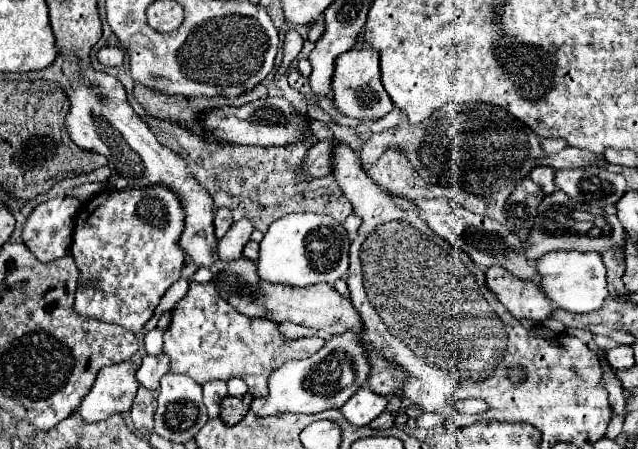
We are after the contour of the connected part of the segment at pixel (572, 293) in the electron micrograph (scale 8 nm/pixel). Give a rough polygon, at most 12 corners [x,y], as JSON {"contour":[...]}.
{"contour":[[551,251],[535,269],[543,295],[571,313],[607,291],[601,253]]}

